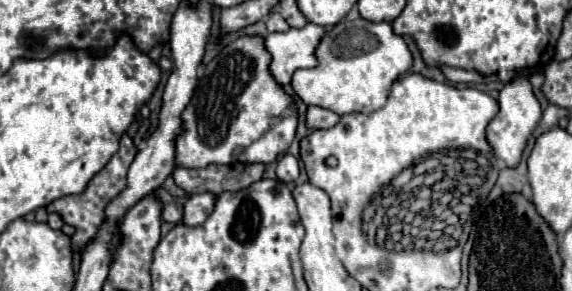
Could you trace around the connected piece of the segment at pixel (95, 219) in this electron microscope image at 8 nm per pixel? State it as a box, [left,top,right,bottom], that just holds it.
[45,134,139,254]

